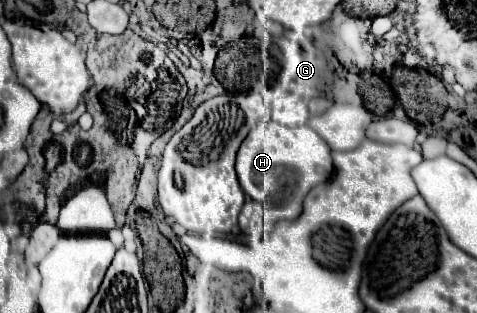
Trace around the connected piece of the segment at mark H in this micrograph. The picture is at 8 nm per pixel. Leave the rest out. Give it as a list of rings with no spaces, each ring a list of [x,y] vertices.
[[[261,120],[243,140],[237,152],[235,170],[247,196],[259,200],[267,214],[279,212],[279,218],[269,218],[271,222],[277,222],[295,220],[303,212],[303,198],[311,188],[327,182],[333,172],[333,160],[329,146],[315,130],[311,130],[311,126],[287,128],[273,120]]]

